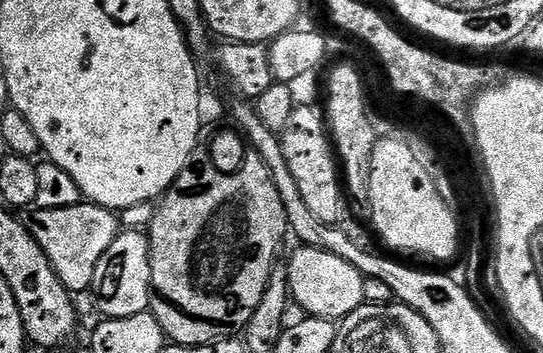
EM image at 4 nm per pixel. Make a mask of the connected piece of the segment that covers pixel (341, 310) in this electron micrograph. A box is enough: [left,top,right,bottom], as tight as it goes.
[287,248,366,322]

